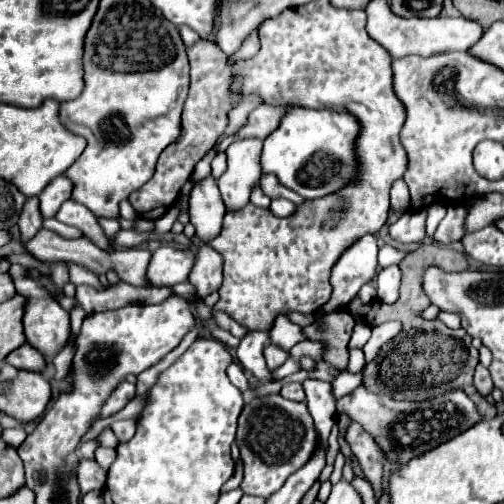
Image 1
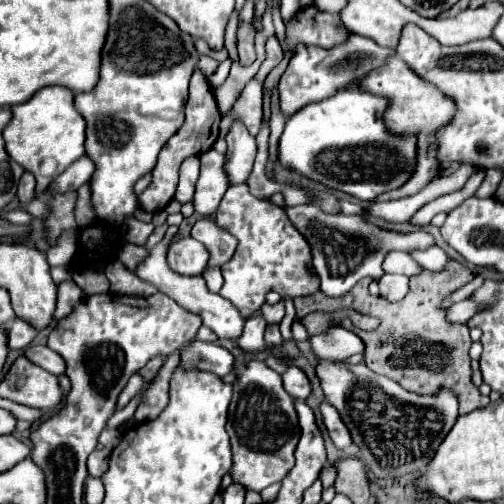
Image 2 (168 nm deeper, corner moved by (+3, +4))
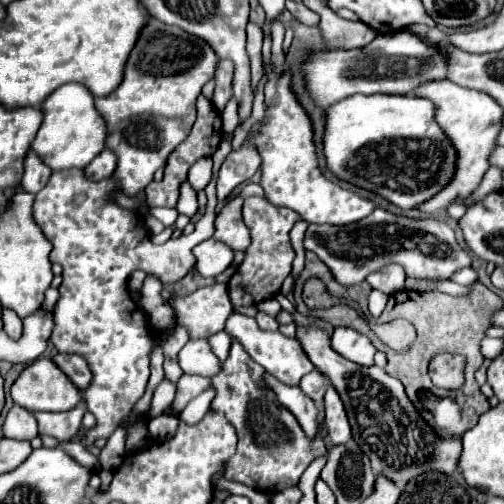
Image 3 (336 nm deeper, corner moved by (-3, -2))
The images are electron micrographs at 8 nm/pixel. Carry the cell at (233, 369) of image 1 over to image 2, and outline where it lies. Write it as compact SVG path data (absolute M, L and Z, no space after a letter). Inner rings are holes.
M196 340L182 352L182 366L194 366L218 376L230 374L234 370L234 362L234 356L226 348L210 342Z

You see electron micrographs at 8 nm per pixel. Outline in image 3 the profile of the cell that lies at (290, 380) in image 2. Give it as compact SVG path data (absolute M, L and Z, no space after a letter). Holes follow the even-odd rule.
M314 370L314 372L310 372L310 374L306 374L306 376L302 378L300 390L302 390L306 396L310 396L314 402L322 402L324 392L326 392L326 384L328 384L328 378L326 378L322 372Z

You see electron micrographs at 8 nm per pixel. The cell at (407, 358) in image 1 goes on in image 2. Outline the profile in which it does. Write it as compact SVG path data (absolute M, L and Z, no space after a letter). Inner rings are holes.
M450 258L446 264L446 270L442 270L442 272L422 270L418 276L412 276L410 292L396 304L390 304L390 302L386 304L384 298L372 296L368 292L368 278L362 278L346 296L340 296L340 298L328 298L322 292L316 292L314 296L308 296L308 298L295 298L296 317L300 318L300 322L304 324L304 328L308 330L310 336L316 336L316 334L328 332L330 328L340 326L344 316L336 310L342 310L342 308L352 308L360 314L378 318L380 324L372 332L354 328L354 332L368 346L366 348L366 366L376 374L394 378L394 382L398 382L402 388L406 388L410 392L432 394L440 388L450 388L456 392L456 396L460 400L460 414L468 414L472 410L488 406L490 398L480 396L478 388L472 384L472 368L470 368L470 356L468 356L472 340L468 334L468 326L466 324L448 324L444 318L446 314L444 314L444 310L440 310L438 304L452 290L468 284L472 278L474 278L474 274L470 268L466 268L464 264ZM316 310L322 310L322 312L316 312ZM311 312L312 314L310 314ZM326 312L334 312L334 314L326 314ZM382 334L386 334L386 338L382 338ZM396 334L398 334L398 338L394 338ZM396 346L398 346L398 358L390 358L392 352L396 350ZM418 360L422 364L418 368L428 368L428 370L410 370L412 362L418 362Z

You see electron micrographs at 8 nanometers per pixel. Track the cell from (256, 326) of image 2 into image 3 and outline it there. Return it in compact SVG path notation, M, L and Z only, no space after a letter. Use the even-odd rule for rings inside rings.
M258 312L256 314L256 322L258 322L258 326L262 328L262 330L278 330L278 320L274 318L274 316L268 316L266 312Z

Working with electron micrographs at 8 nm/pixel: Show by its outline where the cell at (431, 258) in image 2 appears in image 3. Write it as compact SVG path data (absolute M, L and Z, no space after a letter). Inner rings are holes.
M466 268L466 270L458 270L454 276L452 276L454 282L458 284L464 284L464 286L472 286L474 282L478 282L478 274L474 268Z

